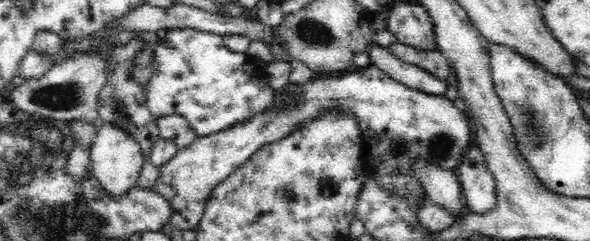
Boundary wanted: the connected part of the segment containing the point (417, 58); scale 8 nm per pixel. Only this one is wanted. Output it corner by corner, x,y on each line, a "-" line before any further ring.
396,41
393,44
386,46
384,51
392,55
392,57
404,63
416,66
445,82
450,73
449,62
442,56
440,50
420,51

